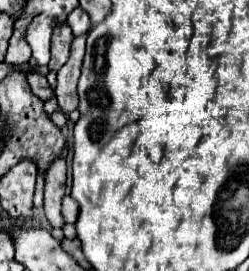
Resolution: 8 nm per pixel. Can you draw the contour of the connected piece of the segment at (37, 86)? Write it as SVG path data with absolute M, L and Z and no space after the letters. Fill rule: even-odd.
M28 73L28 83L30 83L30 87L32 87L32 91L42 99L42 101L48 101L48 99L52 99L52 87L48 85L48 81L46 81L46 77L42 77L42 75L36 75L36 73Z

